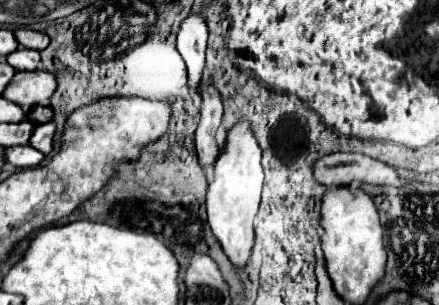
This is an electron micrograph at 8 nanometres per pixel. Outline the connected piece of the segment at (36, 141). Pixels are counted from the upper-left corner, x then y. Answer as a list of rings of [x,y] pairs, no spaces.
[[[53,122],[37,124],[33,128],[33,138],[29,138],[29,146],[33,146],[35,150],[39,150],[43,154],[49,154],[51,144],[53,144],[53,134],[55,134],[55,124]]]

